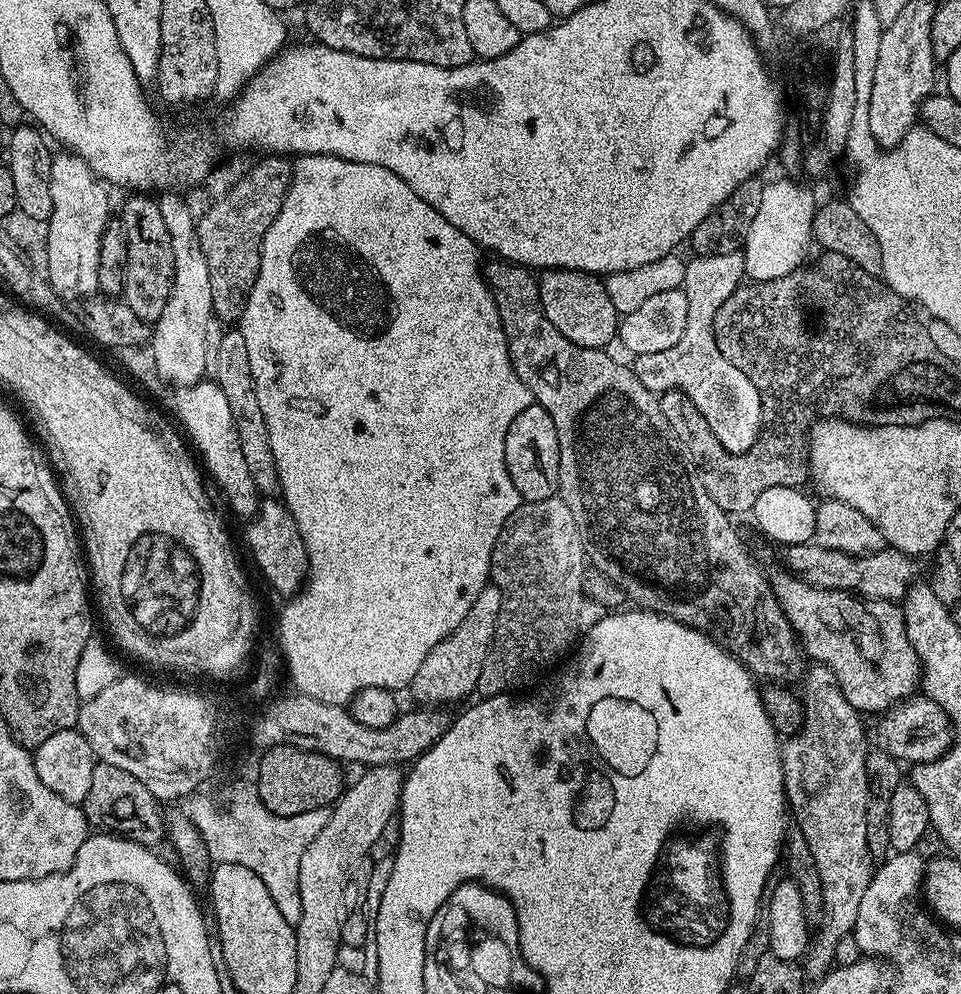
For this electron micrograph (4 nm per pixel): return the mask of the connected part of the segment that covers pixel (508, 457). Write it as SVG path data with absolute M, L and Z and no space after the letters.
M534 402L526 406L526 410L522 410L522 414L510 422L510 430L506 430L504 461L510 474L510 484L518 490L521 501L545 500L557 495L560 487L558 430L554 430L554 418L550 418L540 404Z

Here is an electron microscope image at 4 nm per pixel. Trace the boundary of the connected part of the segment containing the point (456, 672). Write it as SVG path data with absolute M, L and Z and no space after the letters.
M485 584L482 594L474 598L474 606L458 622L456 629L430 654L426 654L422 666L418 666L418 674L414 674L410 691L417 696L420 702L439 702L444 706L452 706L455 700L467 701L468 695L473 695L478 686L478 674L482 674L482 662L492 645L492 639L498 626L498 614L502 610L502 594L496 589L495 584Z

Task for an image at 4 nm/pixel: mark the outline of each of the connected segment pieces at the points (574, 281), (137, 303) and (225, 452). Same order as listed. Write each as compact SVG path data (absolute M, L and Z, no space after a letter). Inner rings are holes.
M549 268L539 273L538 283L546 318L550 318L553 326L570 338L570 342L587 348L607 349L608 343L617 339L618 314L599 275L569 268Z
M132 194L129 196L132 197L125 202L124 209L118 213L118 219L126 230L126 242L128 243L122 299L126 306L130 306L130 310L134 310L134 314L138 314L138 318L154 322L160 317L162 310L166 310L166 302L170 298L172 279L174 278L174 250L170 242L170 234L166 234L166 221L162 218L159 199L153 198L151 200L148 197L151 195L148 194Z
M212 378L177 387L173 392L176 393L172 396L172 408L176 411L177 418L184 423L183 431L187 439L192 444L196 443L197 450L204 455L203 467L208 467L209 474L224 491L229 506L238 515L244 516L243 518L255 516L262 494L257 490L254 478L250 478L250 466L246 466L246 458L242 456L242 442L238 438L234 414L230 414L230 402L226 402L226 394L222 394Z

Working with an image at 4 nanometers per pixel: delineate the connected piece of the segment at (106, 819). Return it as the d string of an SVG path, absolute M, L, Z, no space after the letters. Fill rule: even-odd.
M96 763L94 774L90 774L90 790L82 807L84 817L93 829L122 836L125 840L133 840L151 849L160 846L156 844L165 843L166 819L160 813L161 801L150 794L150 790L146 790L146 786L134 778L134 774L126 774L126 770L118 770L118 766Z

